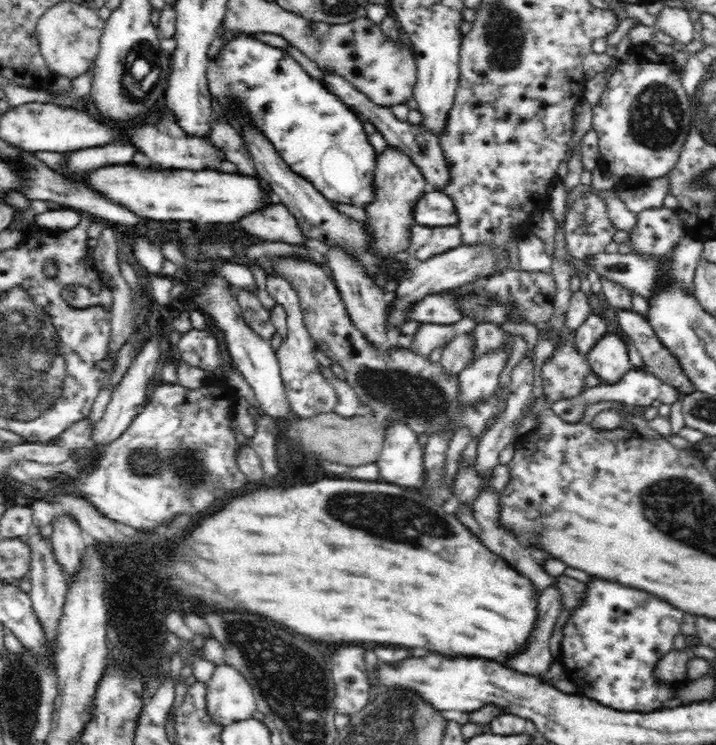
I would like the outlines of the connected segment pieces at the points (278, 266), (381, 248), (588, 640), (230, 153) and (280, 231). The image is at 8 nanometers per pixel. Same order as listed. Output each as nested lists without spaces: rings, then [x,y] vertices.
[[[268,255],[266,257],[271,262],[275,274],[284,278],[284,280],[288,280],[290,285],[292,285],[292,289],[298,293],[304,326],[308,329],[312,340],[317,344],[317,348],[322,350],[333,362],[342,366],[345,374],[342,380],[346,381],[354,389],[361,404],[368,406],[368,410],[376,418],[382,420],[385,424],[402,421],[402,423],[410,427],[410,430],[416,433],[416,436],[426,434],[428,438],[440,431],[446,431],[448,437],[452,438],[458,430],[468,428],[471,440],[479,443],[481,436],[497,421],[500,415],[503,415],[511,395],[508,385],[504,387],[498,386],[494,390],[494,394],[490,394],[488,398],[484,398],[480,402],[474,402],[470,406],[463,404],[459,399],[457,374],[448,374],[440,362],[430,361],[429,356],[418,354],[412,348],[395,347],[393,354],[384,352],[382,347],[371,344],[365,334],[362,334],[351,321],[338,292],[330,267],[321,267],[310,261],[294,257],[276,255]]]
[[[386,147],[378,156],[374,170],[376,179],[376,200],[364,207],[366,226],[374,235],[373,246],[376,247],[378,258],[396,258],[400,252],[407,253],[409,247],[410,227],[417,223],[413,217],[412,208],[419,198],[427,191],[432,191],[432,185],[425,175],[417,168],[413,160],[404,155],[396,147]]]
[[[608,579],[592,580],[587,585],[587,597],[582,606],[572,609],[564,628],[562,652],[559,656],[564,674],[576,685],[574,694],[619,711],[650,713],[668,709],[669,702],[675,699],[678,684],[656,680],[654,669],[666,653],[674,650],[674,638],[681,633],[682,620],[684,613],[665,599]]]
[[[214,118],[209,139],[226,155],[226,161],[234,163],[240,175],[258,177],[254,162],[244,147],[240,132],[223,118]]]
[[[281,202],[241,218],[237,227],[266,242],[302,246],[306,243],[306,235],[299,228],[295,216]]]

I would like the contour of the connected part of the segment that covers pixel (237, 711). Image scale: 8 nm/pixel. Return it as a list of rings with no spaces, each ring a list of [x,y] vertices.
[[[229,664],[215,668],[207,682],[207,714],[222,727],[252,718],[257,702],[250,683],[244,675]]]

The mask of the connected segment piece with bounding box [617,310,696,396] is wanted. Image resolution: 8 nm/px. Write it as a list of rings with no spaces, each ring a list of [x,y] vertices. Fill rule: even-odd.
[[[617,310],[617,321],[620,328],[631,338],[646,368],[654,377],[685,396],[696,391],[683,372],[679,360],[662,344],[647,319],[633,310]]]

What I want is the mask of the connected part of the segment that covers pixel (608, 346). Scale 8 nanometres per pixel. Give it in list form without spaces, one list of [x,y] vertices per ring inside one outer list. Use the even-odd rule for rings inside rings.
[[[606,332],[586,355],[592,372],[609,384],[617,383],[630,370],[626,341],[615,332]]]

